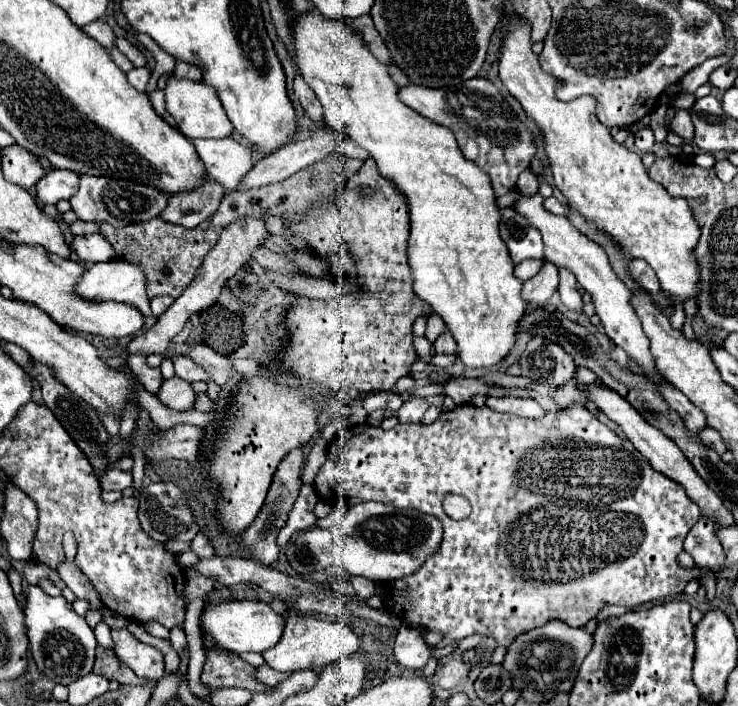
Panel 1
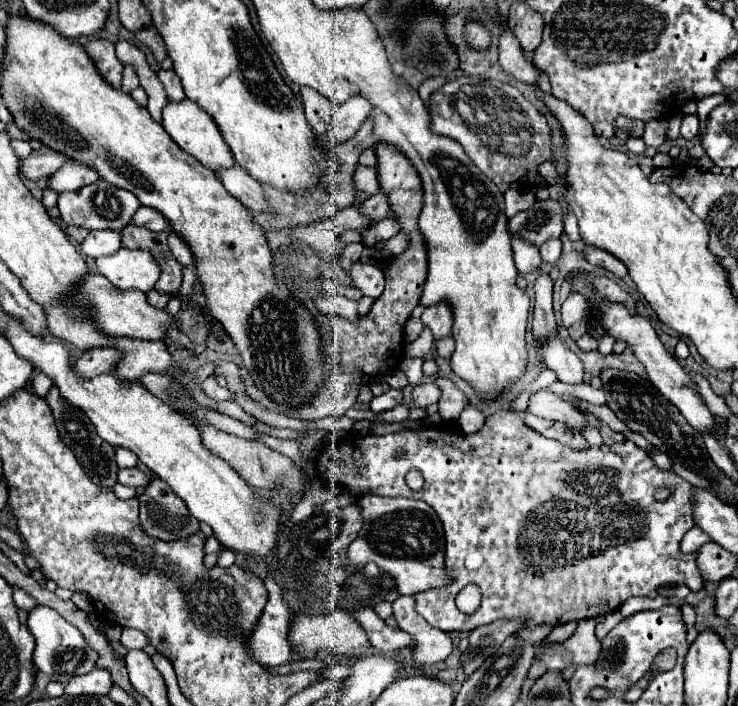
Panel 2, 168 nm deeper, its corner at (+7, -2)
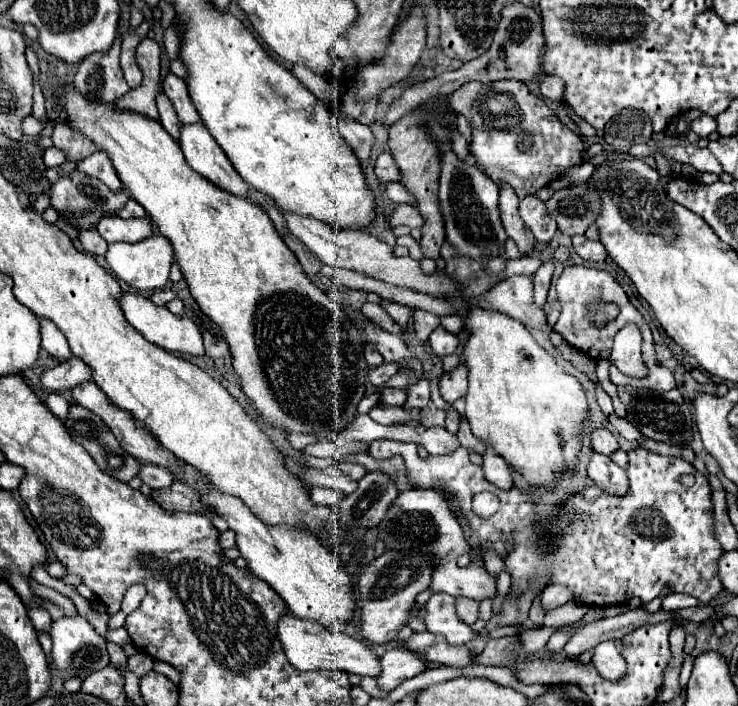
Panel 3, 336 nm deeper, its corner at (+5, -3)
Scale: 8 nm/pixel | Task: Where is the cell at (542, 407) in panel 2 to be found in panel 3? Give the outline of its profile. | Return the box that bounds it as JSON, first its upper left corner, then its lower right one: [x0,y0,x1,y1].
[591,428,617,456]

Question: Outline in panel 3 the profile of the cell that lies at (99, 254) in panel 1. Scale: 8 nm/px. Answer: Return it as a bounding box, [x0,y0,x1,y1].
[97,216,153,242]

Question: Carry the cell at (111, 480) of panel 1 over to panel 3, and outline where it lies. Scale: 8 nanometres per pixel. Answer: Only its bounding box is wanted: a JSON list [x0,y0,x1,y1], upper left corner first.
[137,464,173,490]

